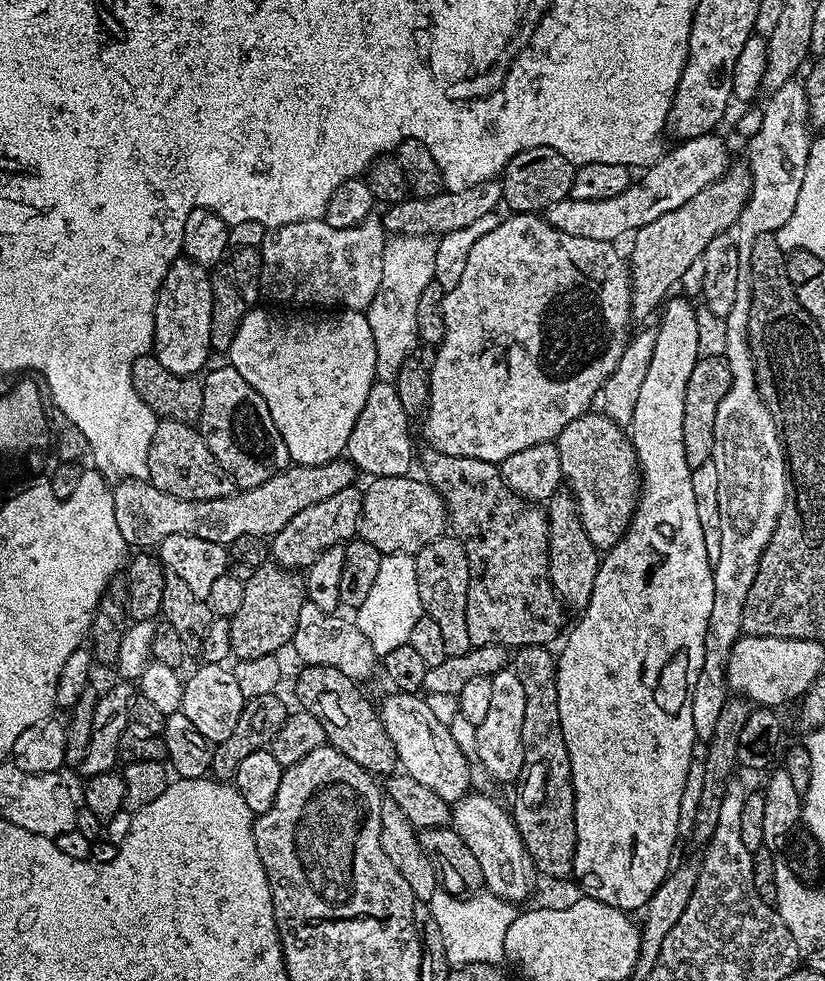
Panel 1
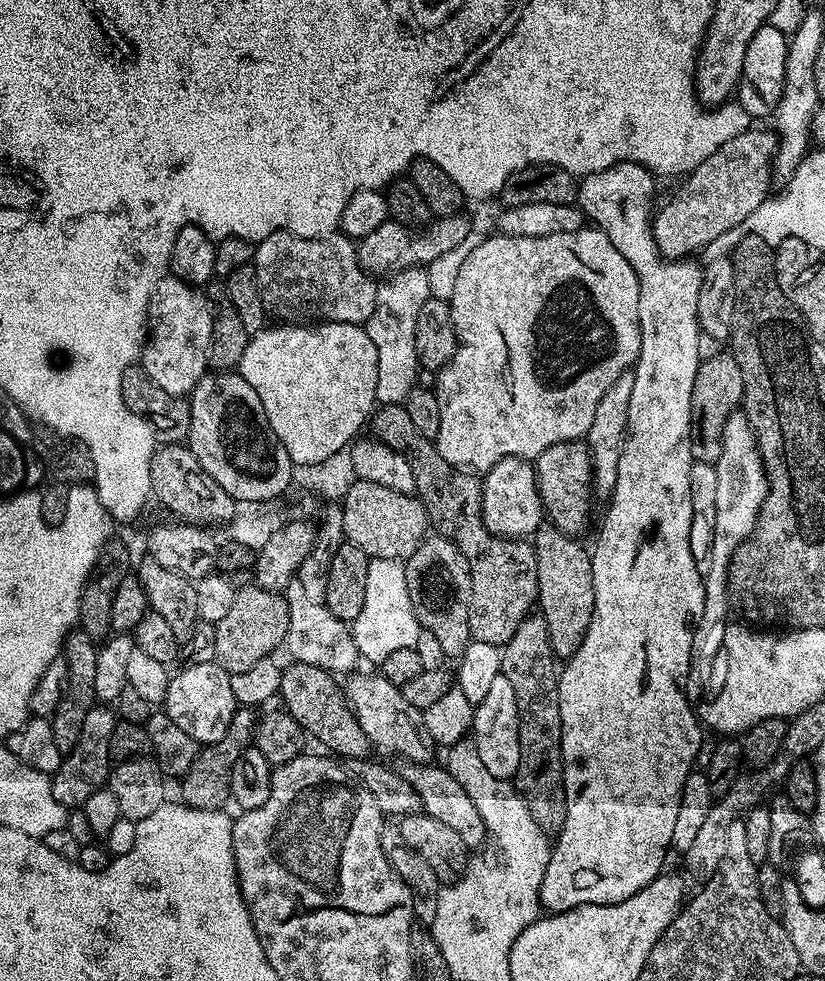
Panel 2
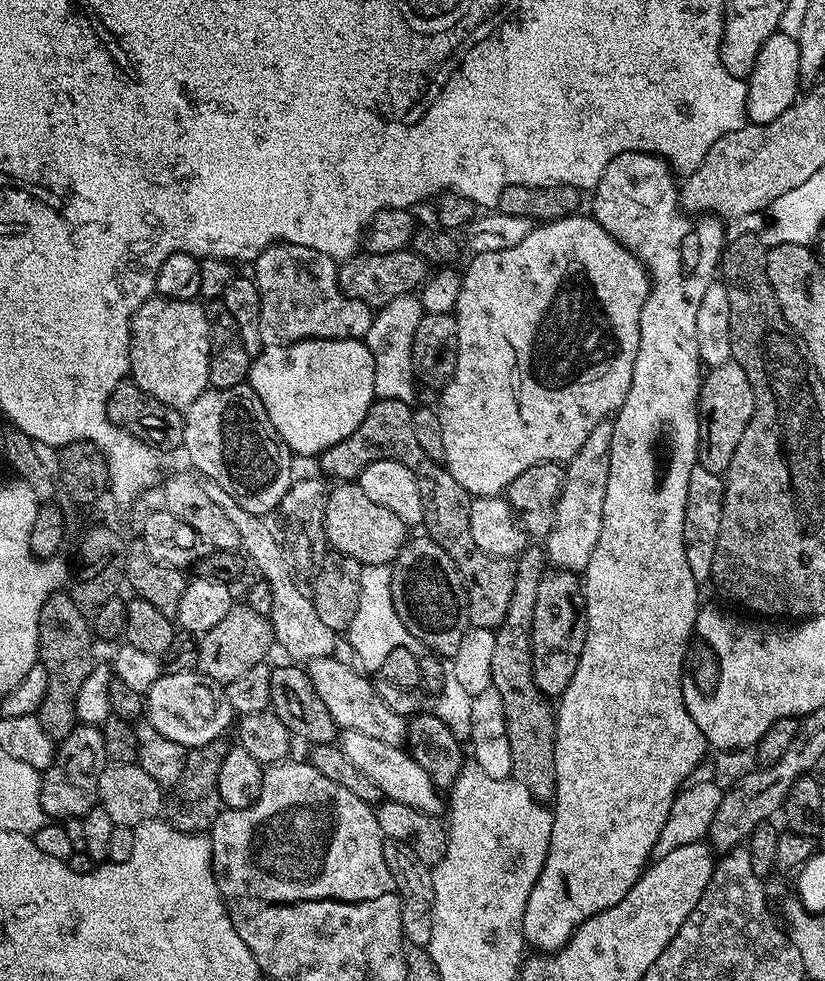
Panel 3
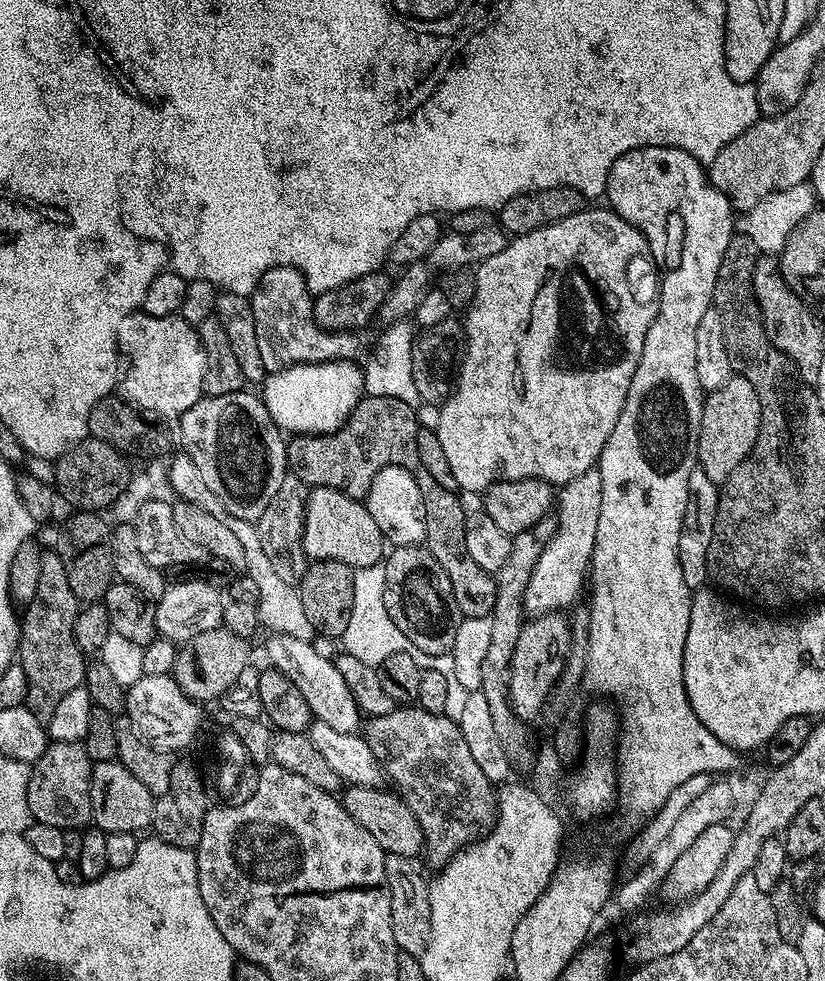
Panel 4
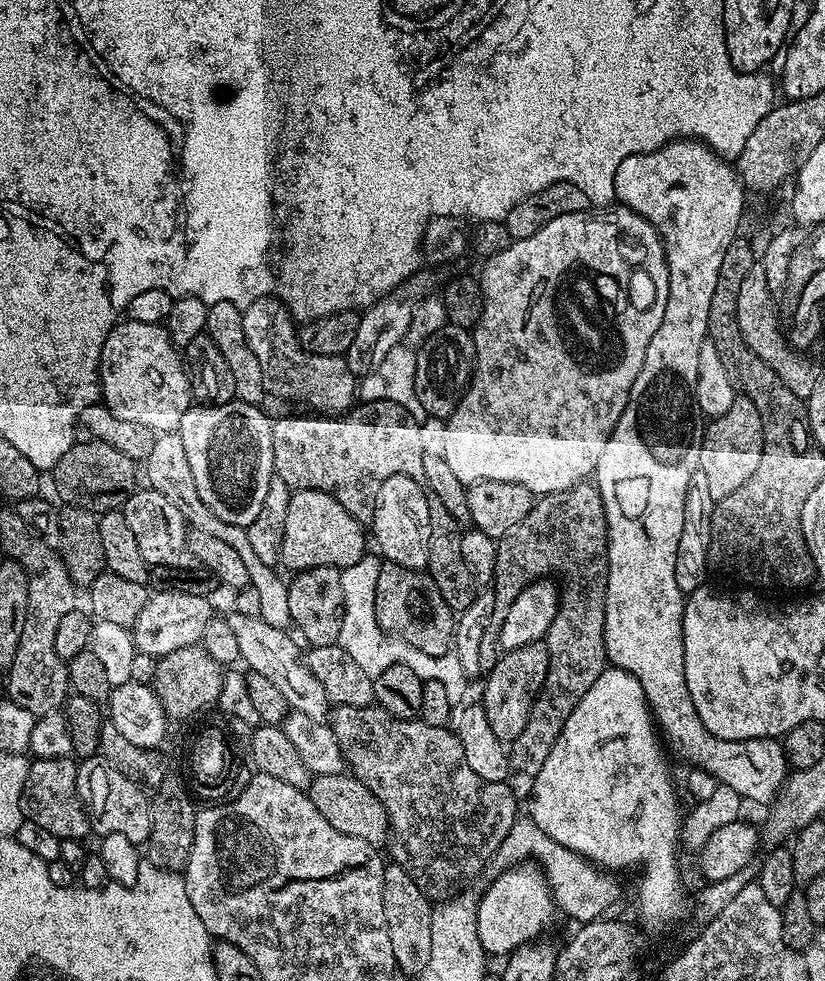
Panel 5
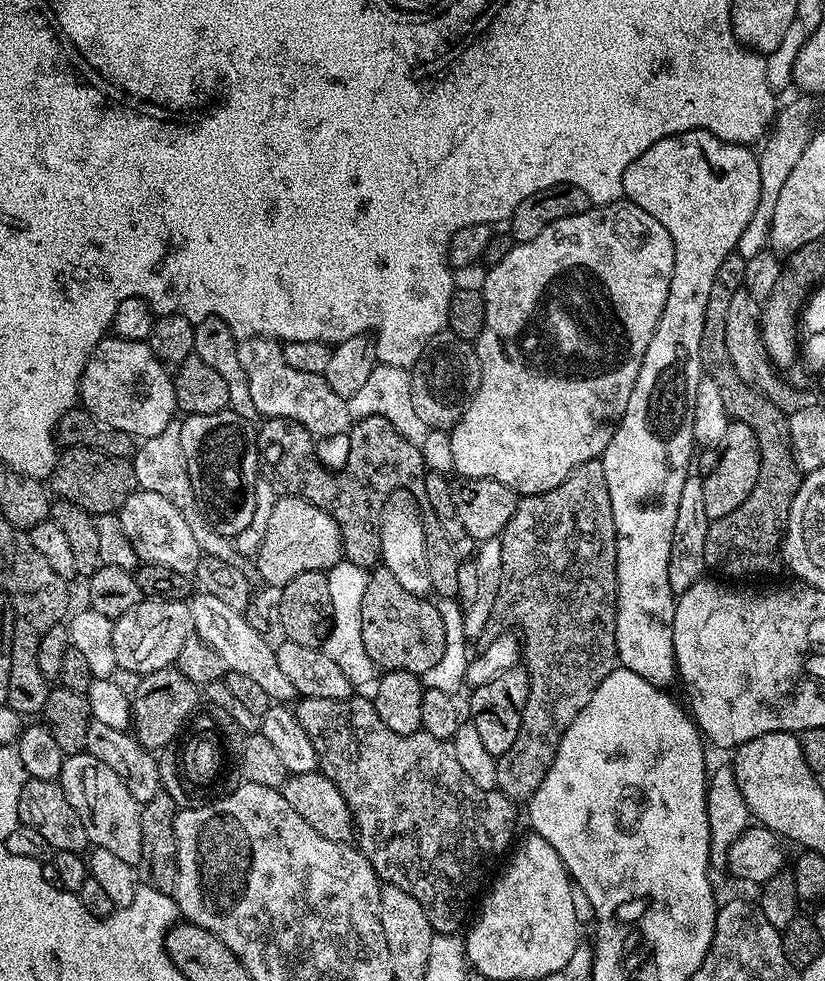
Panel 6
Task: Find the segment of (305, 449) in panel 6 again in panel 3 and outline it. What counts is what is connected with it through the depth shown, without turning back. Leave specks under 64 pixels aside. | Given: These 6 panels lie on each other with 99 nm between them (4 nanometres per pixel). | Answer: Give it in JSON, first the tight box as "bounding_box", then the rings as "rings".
{"bounding_box":[318,400,422,482],"rings":[[[373,400],[366,418],[362,418],[362,426],[320,454],[318,463],[321,468],[328,475],[336,476],[335,479],[348,482],[357,479],[370,462],[408,460],[408,464],[416,464],[416,460],[420,460],[422,446],[418,446],[418,438],[415,437],[412,409],[406,402]]]}

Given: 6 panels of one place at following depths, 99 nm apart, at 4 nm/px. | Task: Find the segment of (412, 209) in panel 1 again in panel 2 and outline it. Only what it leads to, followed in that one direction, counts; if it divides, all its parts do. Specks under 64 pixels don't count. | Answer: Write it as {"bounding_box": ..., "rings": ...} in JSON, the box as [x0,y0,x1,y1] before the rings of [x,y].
{"bounding_box":[357,214,474,276],"rings":[[[464,214],[439,217],[423,230],[415,230],[411,225],[389,218],[357,243],[359,264],[372,276],[389,276],[404,269],[427,266],[439,255],[446,254],[446,250],[458,246],[458,242],[462,242],[462,238],[473,230],[474,224]]]}

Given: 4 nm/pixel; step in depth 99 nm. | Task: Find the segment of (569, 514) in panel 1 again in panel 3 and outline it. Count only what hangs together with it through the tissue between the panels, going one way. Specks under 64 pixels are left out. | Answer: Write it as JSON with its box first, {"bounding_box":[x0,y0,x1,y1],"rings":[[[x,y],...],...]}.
{"bounding_box":[532,571,588,698],"rings":[[[545,571],[538,582],[532,623],[532,673],[538,690],[545,696],[559,698],[566,686],[570,686],[570,678],[574,678],[574,670],[578,670],[587,633],[588,619],[581,577],[575,572]]]}

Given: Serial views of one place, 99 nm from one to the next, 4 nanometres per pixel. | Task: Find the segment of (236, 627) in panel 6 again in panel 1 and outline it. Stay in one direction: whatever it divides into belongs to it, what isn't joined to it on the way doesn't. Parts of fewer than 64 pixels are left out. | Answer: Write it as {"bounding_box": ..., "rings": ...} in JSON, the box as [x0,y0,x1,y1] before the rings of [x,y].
{"bounding_box":[378,690,472,802],"rings":[[[399,690],[391,694],[393,696],[385,698],[384,705],[379,705],[378,711],[382,726],[386,726],[386,734],[390,734],[390,742],[394,742],[396,759],[402,772],[422,782],[446,801],[455,802],[468,795],[472,780],[469,757],[458,747],[451,727],[438,720],[435,707],[423,695]]]}

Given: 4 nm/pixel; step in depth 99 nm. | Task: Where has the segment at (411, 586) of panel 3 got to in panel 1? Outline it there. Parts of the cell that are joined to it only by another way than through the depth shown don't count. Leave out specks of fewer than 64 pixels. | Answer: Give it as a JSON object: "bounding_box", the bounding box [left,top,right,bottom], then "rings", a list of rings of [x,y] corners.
{"bounding_box":[415,534,472,656],"rings":[[[445,534],[430,542],[420,552],[415,553],[416,569],[418,570],[418,598],[424,607],[424,615],[434,618],[438,625],[448,656],[457,656],[472,651],[470,633],[466,630],[466,602],[468,601],[468,559],[466,550],[455,535]]]}

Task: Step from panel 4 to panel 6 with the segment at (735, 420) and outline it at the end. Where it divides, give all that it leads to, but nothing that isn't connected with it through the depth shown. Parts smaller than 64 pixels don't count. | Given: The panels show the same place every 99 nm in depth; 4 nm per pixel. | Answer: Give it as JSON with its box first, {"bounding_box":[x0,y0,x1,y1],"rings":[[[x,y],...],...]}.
{"bounding_box":[702,423,760,521],"rings":[[[729,423],[726,434],[722,434],[719,442],[703,455],[702,491],[706,514],[709,521],[726,518],[726,514],[734,514],[734,510],[738,510],[738,506],[750,497],[750,492],[758,481],[760,446],[755,430],[744,423]]]}

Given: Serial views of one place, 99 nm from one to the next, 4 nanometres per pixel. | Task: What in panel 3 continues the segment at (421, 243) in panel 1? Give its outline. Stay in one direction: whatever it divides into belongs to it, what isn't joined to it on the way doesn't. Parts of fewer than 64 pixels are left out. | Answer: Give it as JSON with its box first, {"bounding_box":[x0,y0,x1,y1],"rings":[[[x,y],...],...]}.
{"bounding_box":[366,294,424,405],"rings":[[[409,294],[395,297],[373,315],[366,343],[370,354],[374,354],[374,390],[379,399],[397,400],[409,405],[415,401],[418,381],[412,370],[412,347],[414,330],[418,330],[418,322],[422,322],[424,314],[419,295]]]}

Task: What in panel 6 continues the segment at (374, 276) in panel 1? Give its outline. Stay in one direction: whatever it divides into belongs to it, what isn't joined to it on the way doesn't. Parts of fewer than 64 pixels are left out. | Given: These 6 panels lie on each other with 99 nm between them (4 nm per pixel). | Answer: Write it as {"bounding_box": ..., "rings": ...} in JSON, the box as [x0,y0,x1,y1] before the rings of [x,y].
{"bounding_box":[238,338,353,438],"rings":[[[244,338],[239,341],[238,362],[246,370],[250,382],[250,394],[254,397],[254,406],[264,418],[286,418],[298,422],[316,438],[336,436],[349,431],[353,423],[348,409],[348,401],[334,394],[323,375],[304,373],[296,370],[283,357],[282,344],[271,338]]]}

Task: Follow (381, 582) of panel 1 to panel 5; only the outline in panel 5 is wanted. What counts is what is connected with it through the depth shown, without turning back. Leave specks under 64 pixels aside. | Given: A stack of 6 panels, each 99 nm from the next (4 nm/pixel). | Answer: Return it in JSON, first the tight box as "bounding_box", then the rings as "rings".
{"bounding_box":[338,554,470,697],"rings":[[[365,554],[358,562],[354,562],[354,566],[341,571],[344,617],[342,618],[342,630],[338,641],[340,647],[344,648],[346,654],[350,654],[350,658],[354,658],[354,662],[358,662],[358,666],[362,666],[362,670],[366,670],[366,674],[370,677],[375,678],[378,674],[382,674],[382,670],[386,670],[386,666],[405,664],[410,666],[410,670],[414,670],[414,674],[418,674],[420,680],[442,682],[442,686],[446,686],[448,697],[467,697],[470,692],[468,689],[470,677],[462,670],[455,654],[447,656],[422,654],[422,650],[410,646],[410,642],[399,640],[396,636],[389,636],[381,628],[374,606],[374,594],[378,586],[381,563],[382,560],[379,555]]]}

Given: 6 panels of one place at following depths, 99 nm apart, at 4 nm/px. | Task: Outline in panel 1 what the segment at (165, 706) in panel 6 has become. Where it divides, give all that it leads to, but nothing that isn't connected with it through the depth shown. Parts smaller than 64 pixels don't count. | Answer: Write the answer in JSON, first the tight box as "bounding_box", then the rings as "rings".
{"bounding_box":[227,563,306,660],"rings":[[[275,563],[254,568],[249,581],[242,590],[242,607],[227,621],[228,644],[236,660],[262,658],[279,653],[279,648],[288,648],[298,626],[298,614],[306,602],[304,577],[299,571],[281,568]]]}

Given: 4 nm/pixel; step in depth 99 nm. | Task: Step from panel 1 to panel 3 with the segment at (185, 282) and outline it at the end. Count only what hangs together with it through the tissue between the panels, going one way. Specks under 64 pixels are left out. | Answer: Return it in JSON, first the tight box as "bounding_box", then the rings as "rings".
{"bounding_box":[128,294,210,408],"rings":[[[159,294],[149,296],[132,316],[128,367],[132,383],[137,384],[143,392],[171,408],[189,408],[203,394],[205,388],[209,387],[210,326],[205,305],[196,300],[171,300]]]}

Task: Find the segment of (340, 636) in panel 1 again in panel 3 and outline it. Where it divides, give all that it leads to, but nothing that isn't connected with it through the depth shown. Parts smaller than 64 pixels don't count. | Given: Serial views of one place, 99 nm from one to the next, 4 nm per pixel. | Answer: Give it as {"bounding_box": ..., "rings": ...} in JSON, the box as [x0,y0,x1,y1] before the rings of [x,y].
{"bounding_box":[203,480,338,662],"rings":[[[204,480],[203,485],[210,499],[217,506],[222,506],[226,510],[230,522],[234,522],[235,528],[240,531],[240,538],[247,555],[251,559],[252,556],[256,559],[256,564],[260,567],[259,575],[270,586],[272,595],[270,619],[272,634],[278,648],[288,655],[285,657],[296,662],[307,662],[333,655],[337,651],[335,648],[338,634],[334,630],[330,630],[330,626],[326,626],[326,622],[322,622],[322,618],[318,618],[318,610],[314,610],[311,595],[302,590],[301,585],[294,582],[290,566],[286,566],[281,541],[278,539],[277,533],[276,536],[272,533],[271,526],[267,524],[269,521],[263,516],[255,516],[242,510],[242,506],[238,506],[234,502],[234,498],[230,498],[230,494],[226,494],[226,490],[222,490],[222,486],[218,486],[213,480]]]}

